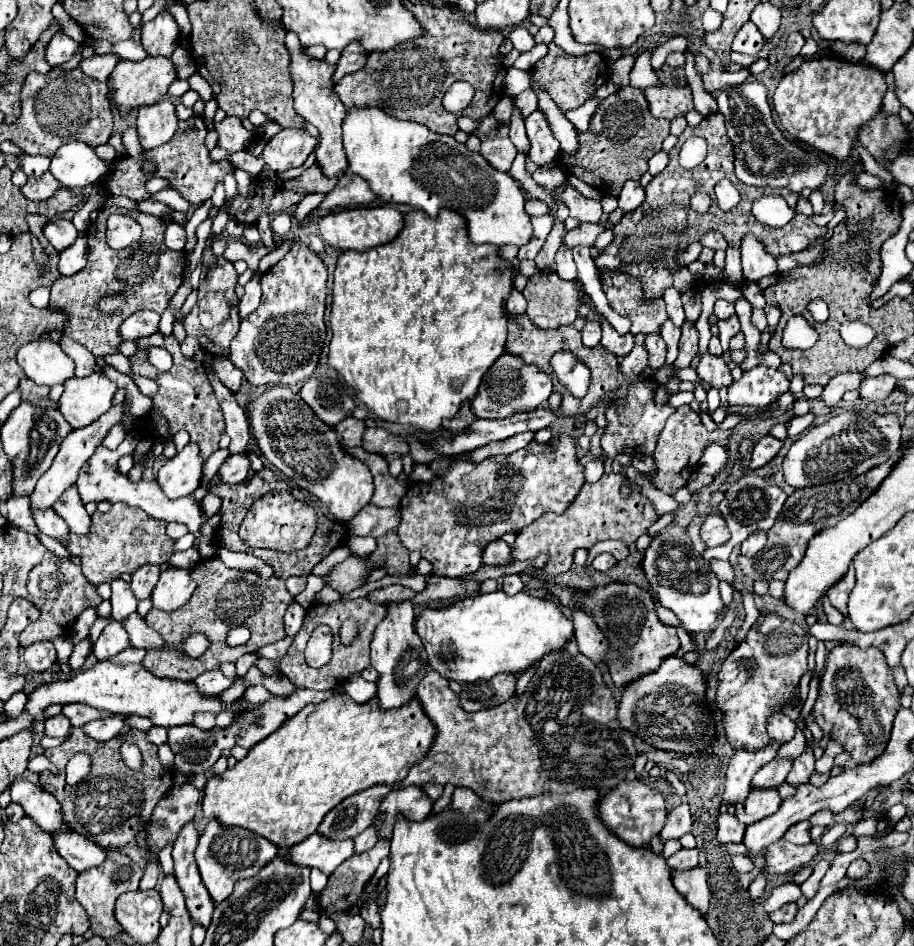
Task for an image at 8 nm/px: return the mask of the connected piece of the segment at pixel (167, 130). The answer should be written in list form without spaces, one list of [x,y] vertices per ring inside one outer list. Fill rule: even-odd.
[[[162,100],[158,104],[138,108],[136,126],[144,150],[152,150],[156,146],[166,144],[178,128],[178,118],[172,100]]]

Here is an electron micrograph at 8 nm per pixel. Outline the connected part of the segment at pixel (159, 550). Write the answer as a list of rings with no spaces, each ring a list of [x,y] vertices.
[[[112,504],[112,510],[106,514],[94,512],[90,532],[86,536],[68,534],[64,548],[70,556],[82,560],[84,576],[90,584],[98,586],[102,582],[110,582],[110,578],[118,578],[124,572],[134,572],[142,564],[164,564],[174,554],[174,540],[166,536],[167,523],[146,516],[140,508],[132,508],[128,504]]]

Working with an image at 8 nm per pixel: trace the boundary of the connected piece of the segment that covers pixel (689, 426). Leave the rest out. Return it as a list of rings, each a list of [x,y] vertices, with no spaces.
[[[680,406],[667,419],[664,430],[660,434],[660,440],[658,440],[658,446],[654,452],[654,474],[648,476],[648,480],[658,490],[672,496],[678,488],[686,486],[686,482],[688,482],[690,474],[696,470],[700,456],[706,450],[706,446],[708,444],[720,444],[726,448],[730,444],[730,436],[732,436],[732,430],[722,430],[722,428],[708,432],[702,424],[700,414],[696,410],[692,410],[692,406]]]

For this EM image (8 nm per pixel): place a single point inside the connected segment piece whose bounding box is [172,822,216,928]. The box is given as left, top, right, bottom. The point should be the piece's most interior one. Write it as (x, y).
(198, 902)

